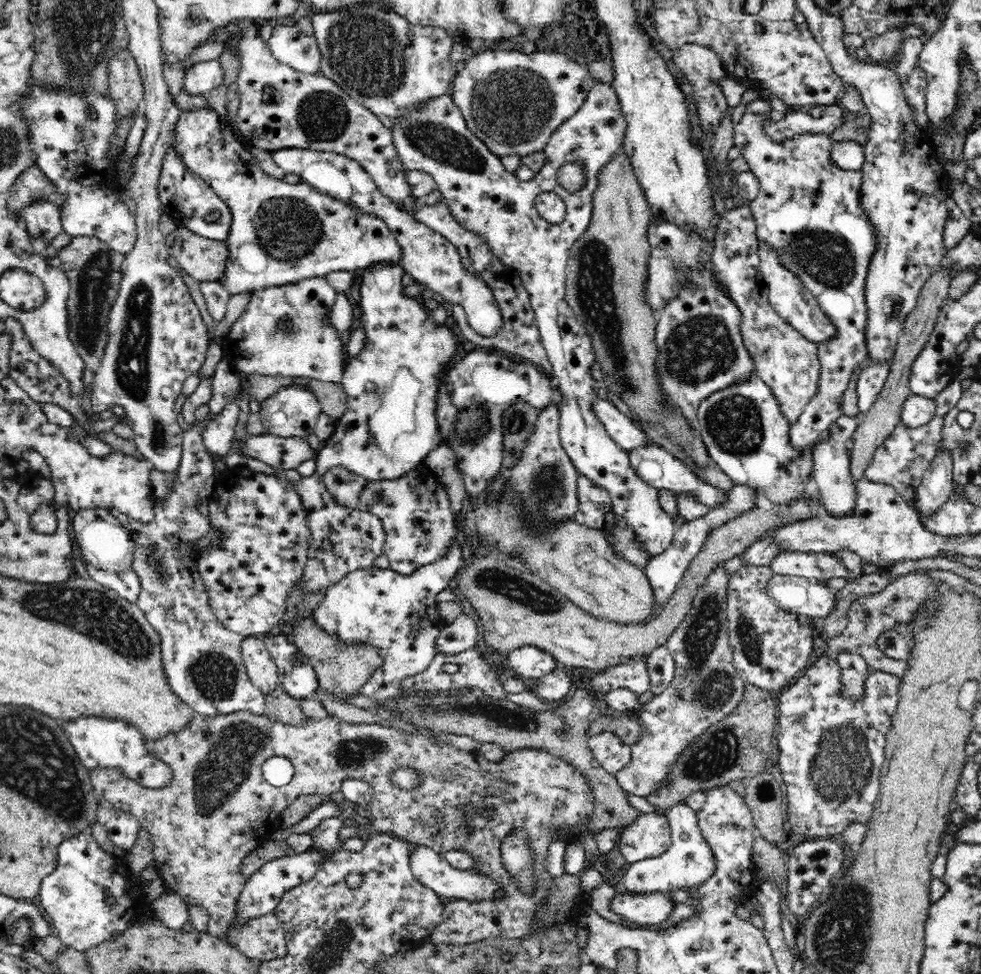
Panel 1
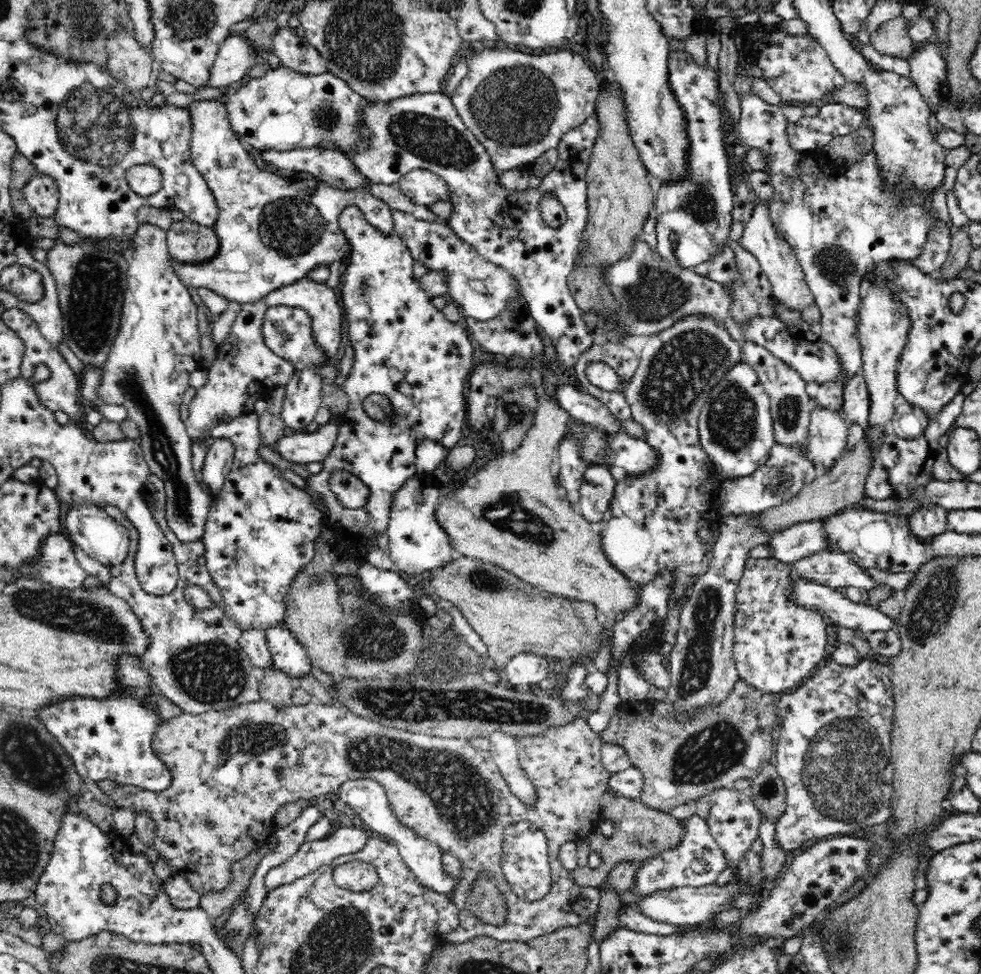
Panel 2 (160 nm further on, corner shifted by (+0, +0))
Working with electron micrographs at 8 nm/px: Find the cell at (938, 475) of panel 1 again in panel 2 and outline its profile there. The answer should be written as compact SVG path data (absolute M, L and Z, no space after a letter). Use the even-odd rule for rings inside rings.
M925 505L909 516L910 528L919 538L932 538L947 529L947 511L938 505Z

